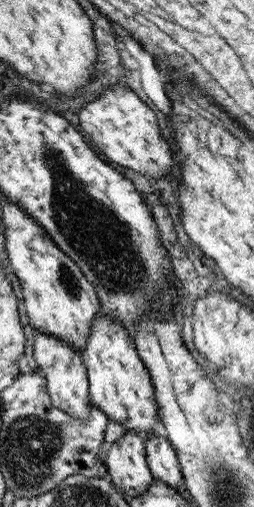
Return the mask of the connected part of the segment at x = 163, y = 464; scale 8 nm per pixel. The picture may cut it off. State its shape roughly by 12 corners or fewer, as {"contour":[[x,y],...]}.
{"contour":[[152,432],[145,440],[154,479],[182,485],[181,467],[171,443]]}

